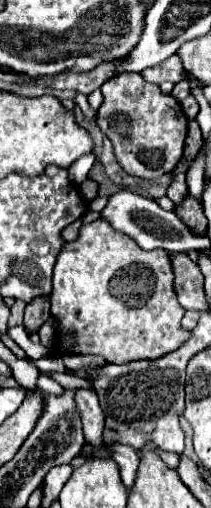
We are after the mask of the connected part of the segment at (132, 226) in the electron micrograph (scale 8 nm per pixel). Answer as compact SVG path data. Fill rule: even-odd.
M120 189L108 197L106 207L100 211L100 217L112 225L112 229L132 237L142 249L166 249L176 251L176 235L180 237L182 251L190 249L190 233L176 233L176 231L188 231L184 227L184 221L176 217L172 211L164 211L154 199L148 199L138 193L130 193L128 189Z

